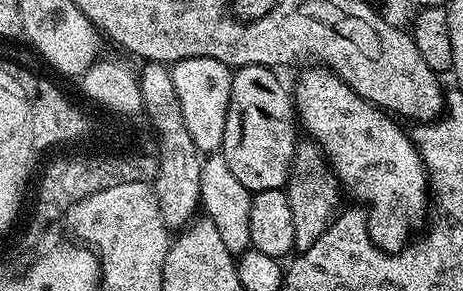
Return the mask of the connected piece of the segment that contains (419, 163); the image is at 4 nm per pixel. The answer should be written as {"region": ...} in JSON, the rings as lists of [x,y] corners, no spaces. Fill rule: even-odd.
{"region":[[[320,64],[310,65],[309,70],[301,74],[297,87],[292,87],[291,97],[295,107],[296,117],[302,131],[309,133],[308,137],[321,147],[337,181],[344,193],[353,198],[358,198],[368,207],[369,235],[371,240],[380,250],[396,252],[410,245],[409,233],[427,218],[427,211],[431,206],[431,195],[427,189],[429,175],[425,168],[425,161],[413,143],[412,137],[380,106],[363,100],[339,75],[332,70],[326,70]]]}

